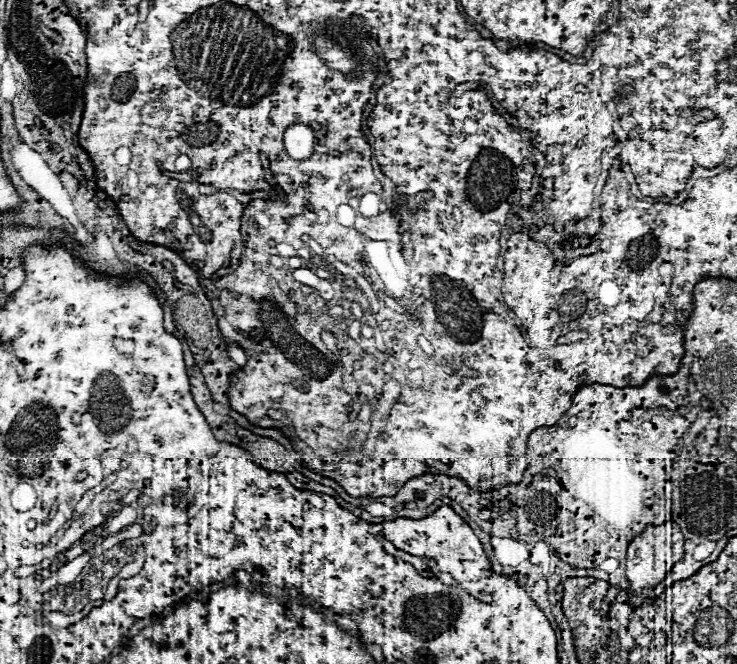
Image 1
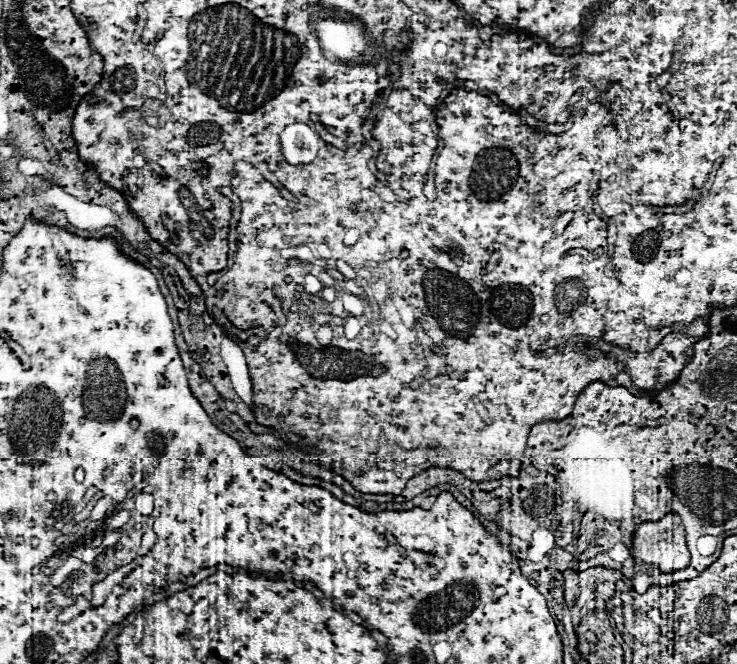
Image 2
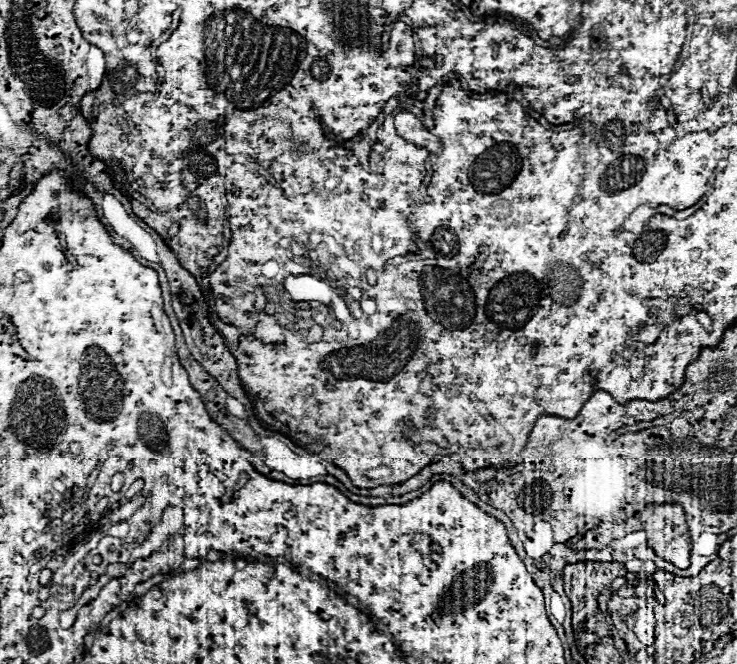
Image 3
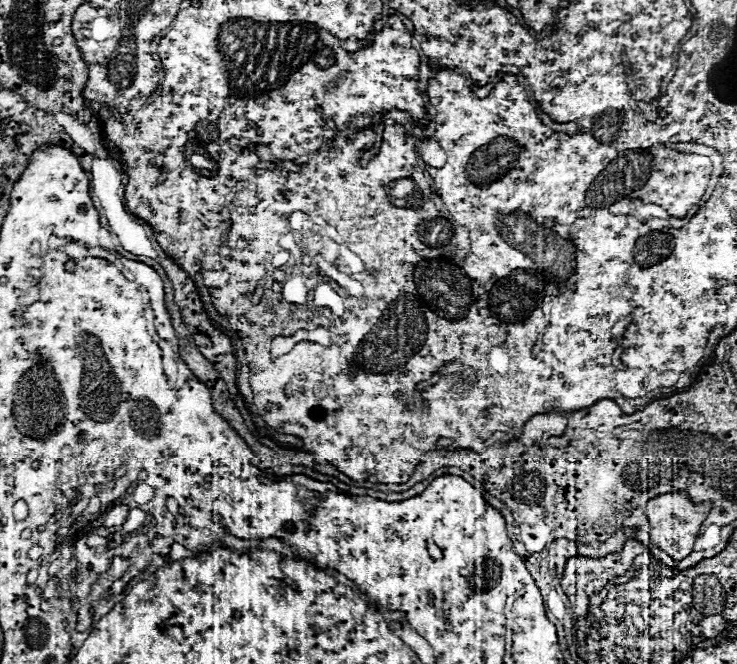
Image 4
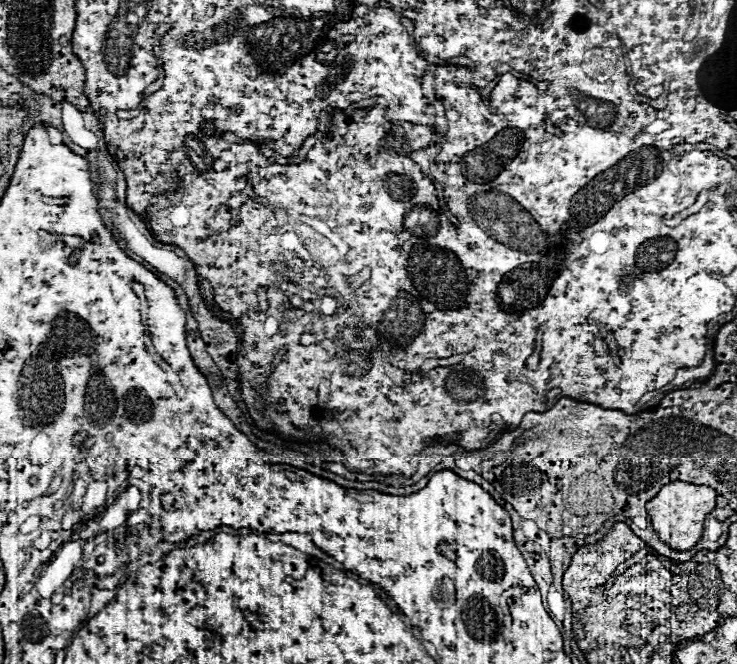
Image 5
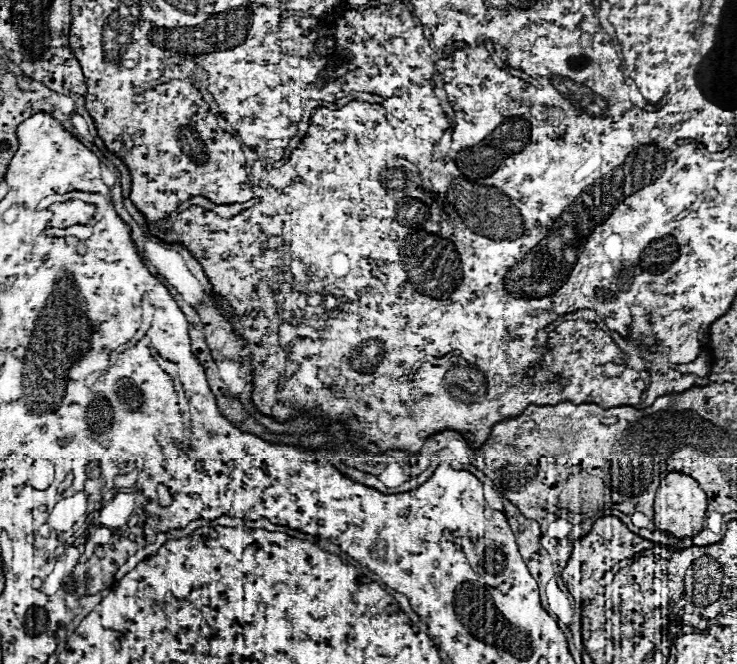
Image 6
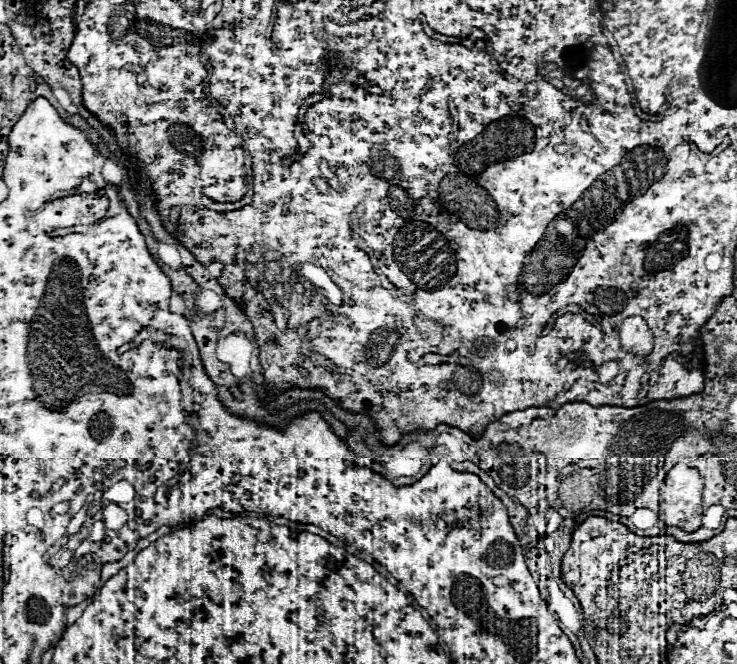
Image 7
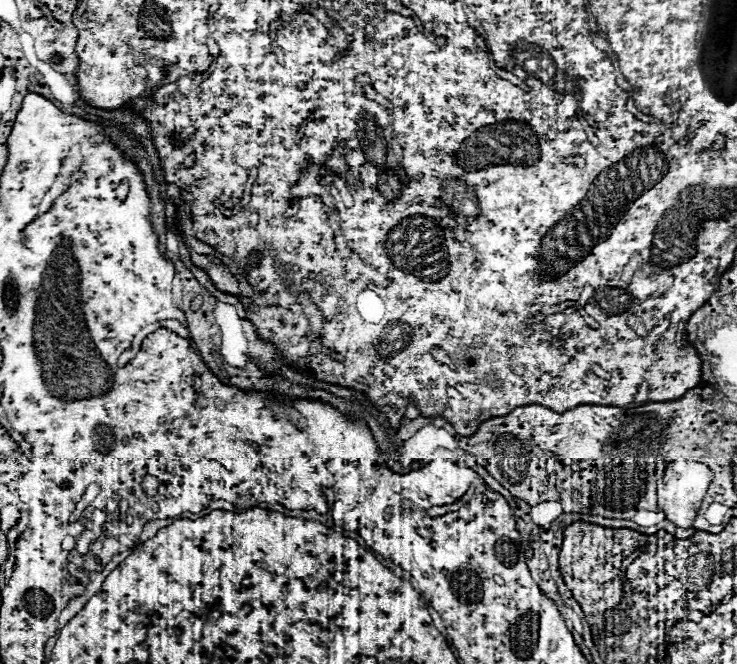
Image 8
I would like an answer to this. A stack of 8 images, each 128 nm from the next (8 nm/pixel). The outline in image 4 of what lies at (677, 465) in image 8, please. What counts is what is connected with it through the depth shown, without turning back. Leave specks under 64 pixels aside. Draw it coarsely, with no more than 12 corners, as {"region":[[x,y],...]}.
{"region":[[682,492],[648,500],[654,546],[680,562],[692,552],[708,504]]}

